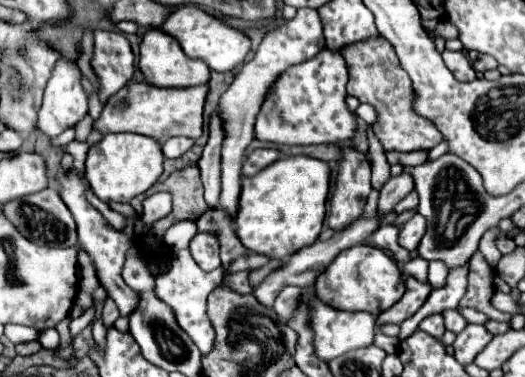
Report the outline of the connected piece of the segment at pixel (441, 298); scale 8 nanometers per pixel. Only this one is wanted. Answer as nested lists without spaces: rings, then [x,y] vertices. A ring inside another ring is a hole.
[[[468,262],[462,264],[462,266],[456,266],[456,268],[450,268],[448,278],[446,278],[446,284],[442,288],[434,288],[430,292],[430,296],[426,298],[426,302],[422,304],[422,308],[412,318],[408,318],[404,324],[400,324],[402,332],[400,332],[398,338],[404,340],[412,332],[416,332],[418,330],[418,324],[426,316],[436,314],[440,310],[448,310],[448,308],[458,308],[458,302],[464,296],[466,286],[468,286]]]

